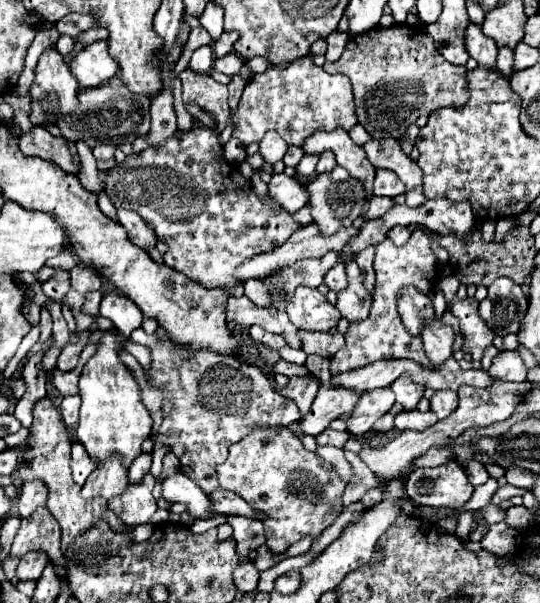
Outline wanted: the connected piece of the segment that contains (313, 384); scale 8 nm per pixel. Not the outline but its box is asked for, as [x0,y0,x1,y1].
[268,374,319,416]

